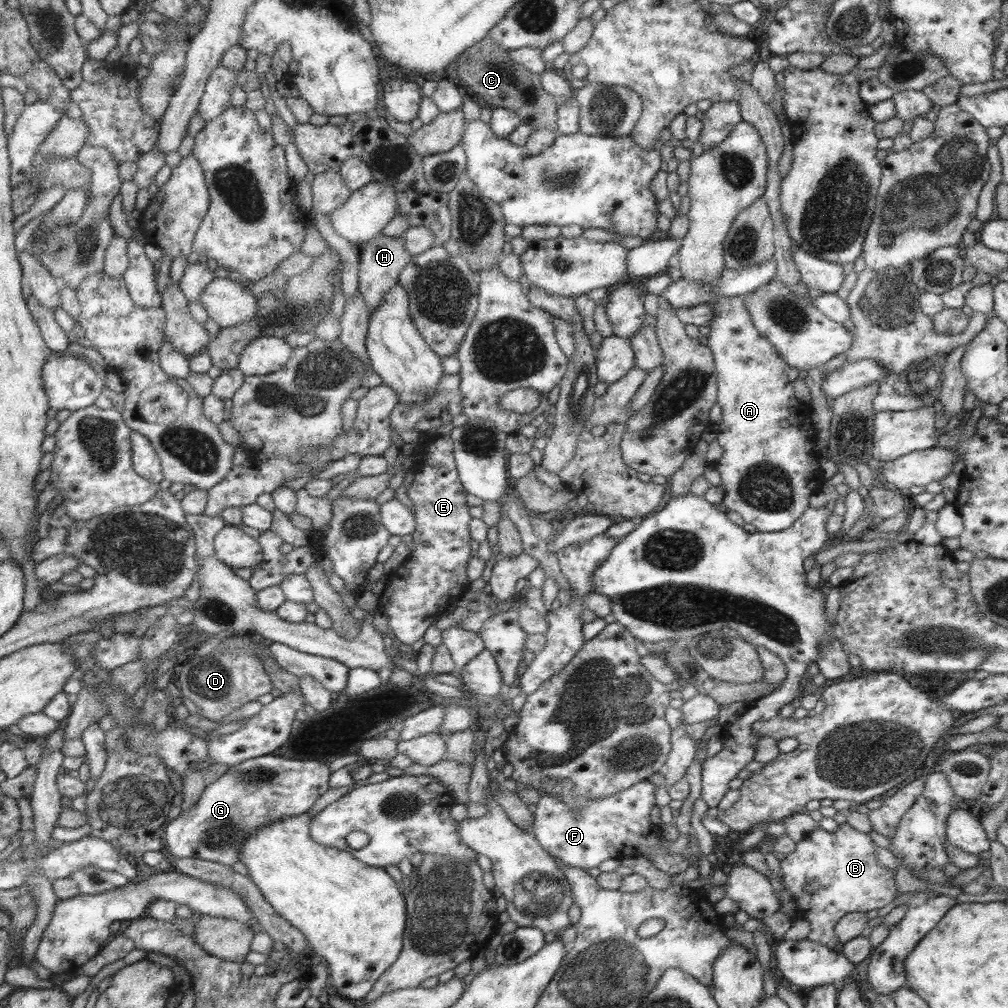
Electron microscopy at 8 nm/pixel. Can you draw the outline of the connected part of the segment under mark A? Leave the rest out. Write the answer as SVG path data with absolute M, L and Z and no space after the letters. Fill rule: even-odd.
M713 296L707 305L715 313L708 325L707 346L716 372L716 404L723 416L722 421L713 426L717 444L723 450L715 466L724 492L722 503L760 533L774 533L791 526L808 507L809 496L822 488L824 480L819 468L816 430L812 427L809 409L794 396L787 379L789 366L753 327L743 296Z

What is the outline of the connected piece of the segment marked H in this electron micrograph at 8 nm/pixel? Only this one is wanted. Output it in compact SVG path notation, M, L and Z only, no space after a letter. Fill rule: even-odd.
M380 233L371 240L364 242L360 248L358 266L358 292L367 306L367 312L371 314L377 310L381 298L389 290L398 284L399 273L405 269L405 265L411 260L404 247L402 234L398 237L384 236Z

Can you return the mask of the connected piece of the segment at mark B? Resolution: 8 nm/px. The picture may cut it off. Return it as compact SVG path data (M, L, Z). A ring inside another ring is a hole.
M848 823L838 825L831 832L818 826L794 847L793 852L779 861L779 872L785 890L794 898L796 917L809 923L807 939L833 950L838 941L834 926L844 914L877 910L896 898L895 870L879 865L875 853L878 846L867 833L853 829ZM809 881L818 883L815 893L805 892L805 884Z

